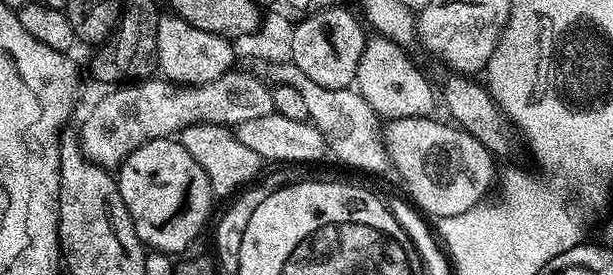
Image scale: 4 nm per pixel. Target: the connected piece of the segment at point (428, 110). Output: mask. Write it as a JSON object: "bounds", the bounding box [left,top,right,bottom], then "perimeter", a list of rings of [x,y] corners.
{"bounds":[355,35,437,119],"perimeter":[[[371,35],[357,63],[355,85],[360,95],[373,107],[376,115],[383,119],[405,119],[406,117],[430,117],[436,111],[437,93],[431,90],[427,77],[411,62],[404,46],[393,43],[387,37]]]}

